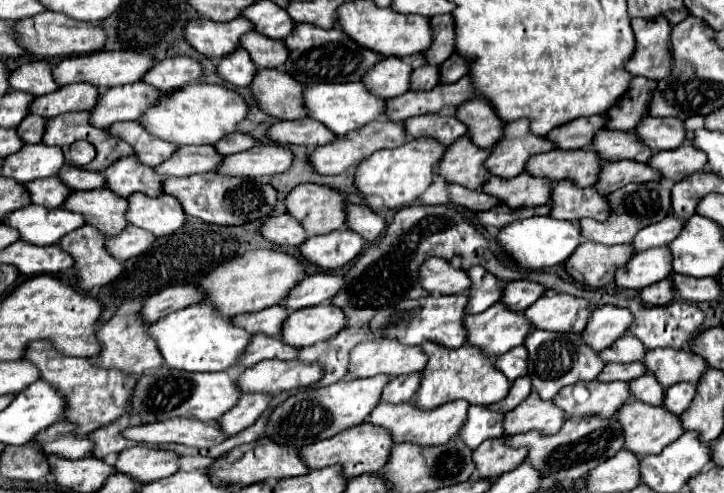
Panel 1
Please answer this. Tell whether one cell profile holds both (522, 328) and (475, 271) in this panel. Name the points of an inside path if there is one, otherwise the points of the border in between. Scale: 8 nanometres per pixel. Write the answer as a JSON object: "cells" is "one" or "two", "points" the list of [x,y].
{"cells":"two","points":[[466,314],[479,314],[480,312],[484,312],[484,310],[488,310],[488,308],[492,306],[492,304],[496,304],[496,302],[500,301]]}

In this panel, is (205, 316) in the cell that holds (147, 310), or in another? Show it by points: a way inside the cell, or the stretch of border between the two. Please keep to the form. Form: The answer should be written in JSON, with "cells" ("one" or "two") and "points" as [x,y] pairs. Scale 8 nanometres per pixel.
{"cells":"two","points":[[149,325],[157,322],[160,318],[164,318],[164,316],[168,316],[172,312],[177,312],[192,304],[201,303]]}

